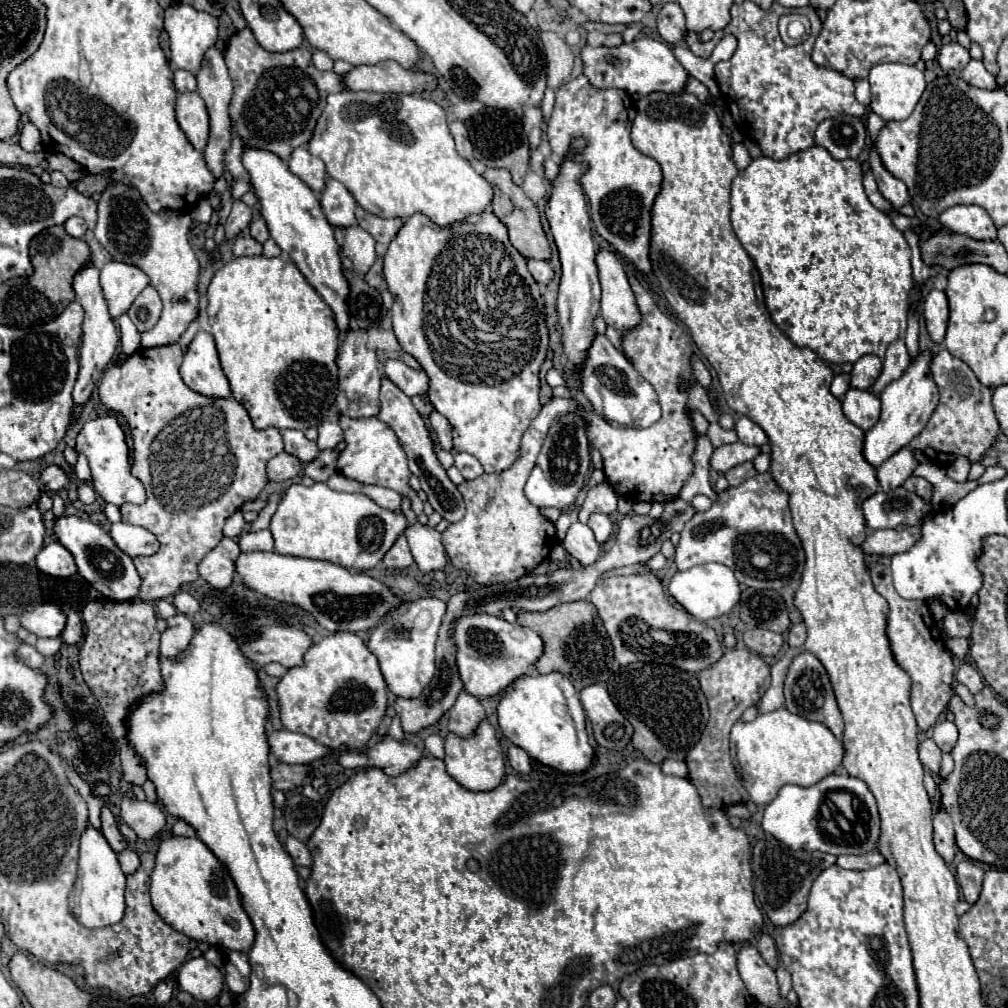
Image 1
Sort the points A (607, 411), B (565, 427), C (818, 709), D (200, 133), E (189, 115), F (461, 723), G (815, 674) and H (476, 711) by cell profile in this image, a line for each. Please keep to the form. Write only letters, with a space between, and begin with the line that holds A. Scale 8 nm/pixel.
A
B
C G
D E
F H

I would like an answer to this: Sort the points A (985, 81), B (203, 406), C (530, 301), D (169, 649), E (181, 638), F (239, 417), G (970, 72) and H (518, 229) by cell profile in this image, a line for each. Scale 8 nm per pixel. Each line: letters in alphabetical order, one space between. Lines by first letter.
A G
B F
C
D E
H

